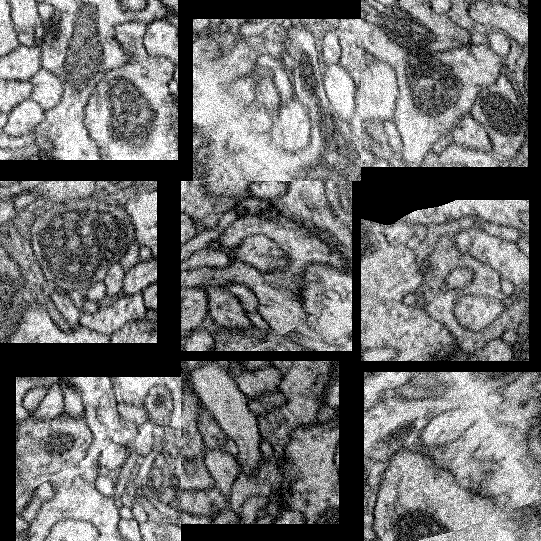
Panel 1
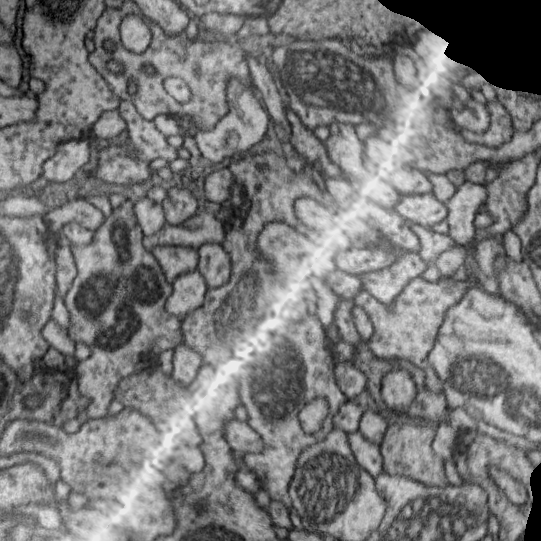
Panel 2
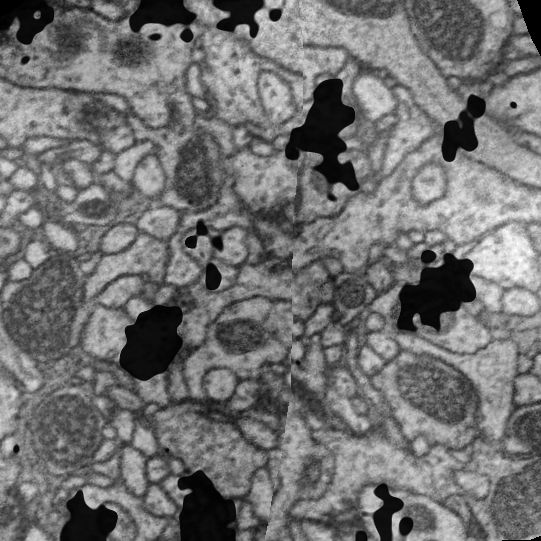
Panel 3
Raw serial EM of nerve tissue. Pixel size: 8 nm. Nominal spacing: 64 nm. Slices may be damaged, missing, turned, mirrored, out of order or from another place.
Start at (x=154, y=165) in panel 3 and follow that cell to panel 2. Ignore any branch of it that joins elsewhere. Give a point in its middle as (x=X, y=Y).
(x=75, y=234)

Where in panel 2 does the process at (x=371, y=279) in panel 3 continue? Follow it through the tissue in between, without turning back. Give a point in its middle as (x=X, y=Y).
(x=240, y=438)

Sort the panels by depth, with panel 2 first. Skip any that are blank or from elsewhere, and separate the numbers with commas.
2, 1, 3

